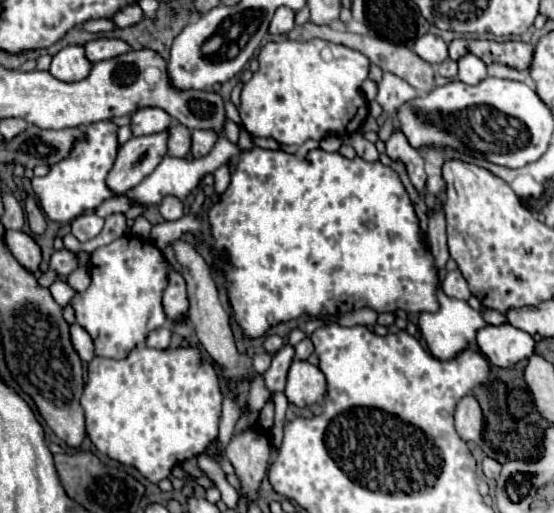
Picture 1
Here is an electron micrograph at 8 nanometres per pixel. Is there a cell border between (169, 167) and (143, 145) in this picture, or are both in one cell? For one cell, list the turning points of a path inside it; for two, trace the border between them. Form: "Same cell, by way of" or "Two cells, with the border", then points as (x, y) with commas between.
Two cells, with the border (126, 195), (126, 192), (138, 186), (144, 178), (152, 174), (158, 167), (158, 164), (164, 159), (164, 156), (167, 155)

